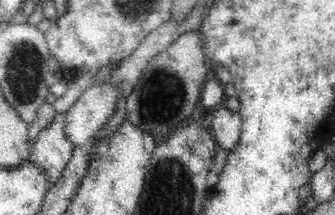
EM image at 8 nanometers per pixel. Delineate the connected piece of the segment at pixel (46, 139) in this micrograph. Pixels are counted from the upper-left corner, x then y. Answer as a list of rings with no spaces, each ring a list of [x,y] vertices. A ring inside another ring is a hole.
[[[60,114],[56,121],[38,134],[29,156],[35,166],[42,168],[48,176],[48,191],[62,178],[66,164],[70,162],[73,146],[63,133],[66,114]]]

